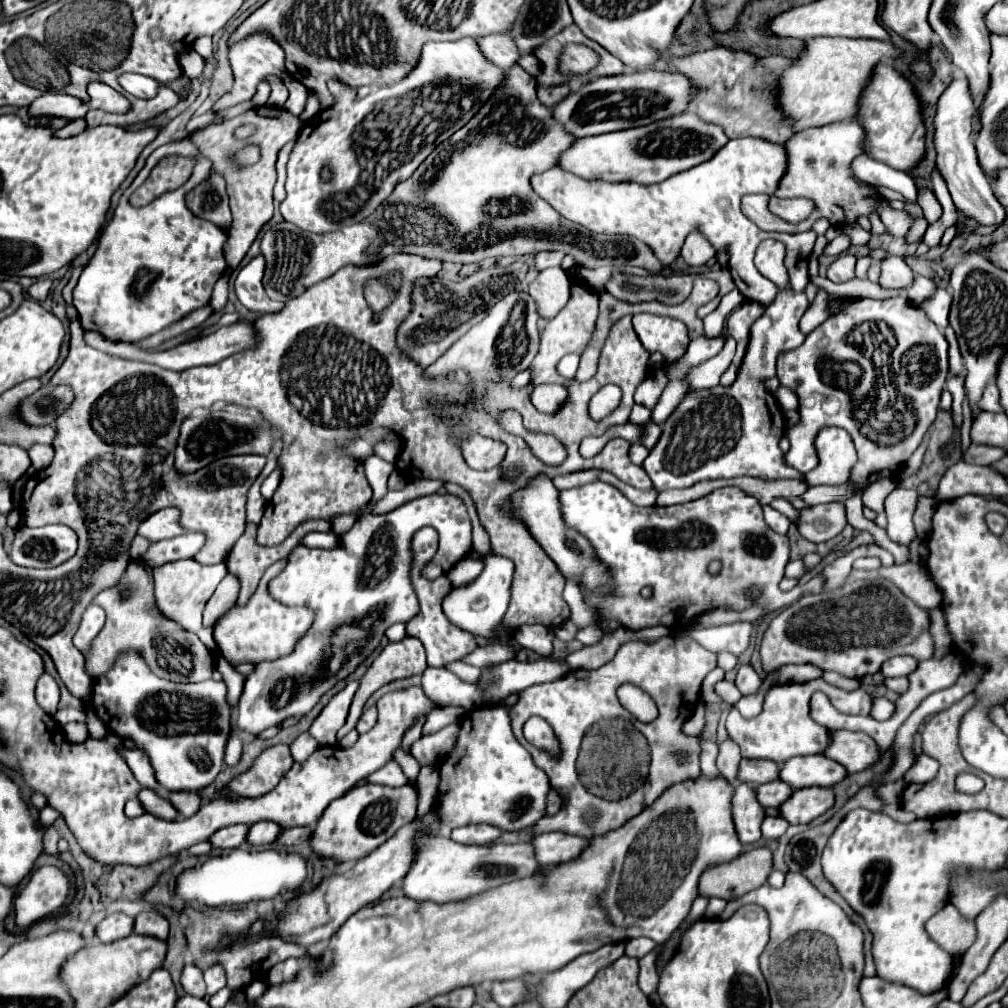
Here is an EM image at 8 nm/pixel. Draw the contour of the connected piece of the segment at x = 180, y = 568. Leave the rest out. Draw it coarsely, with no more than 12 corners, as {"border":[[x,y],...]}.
{"border":[[192,558],[154,568],[158,608],[215,653],[202,610],[226,564]]}

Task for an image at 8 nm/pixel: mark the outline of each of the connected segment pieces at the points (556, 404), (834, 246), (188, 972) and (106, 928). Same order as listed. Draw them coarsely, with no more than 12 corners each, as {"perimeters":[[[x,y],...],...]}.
{"perimeters":[[[538,386],[532,404],[542,413],[551,414],[566,400],[566,386]],[[840,234],[830,241],[823,254],[837,256],[850,245],[849,238]],[[190,960],[182,968],[180,984],[196,998],[206,996],[202,970]],[[110,914],[96,926],[100,942],[130,936],[134,918]]]}

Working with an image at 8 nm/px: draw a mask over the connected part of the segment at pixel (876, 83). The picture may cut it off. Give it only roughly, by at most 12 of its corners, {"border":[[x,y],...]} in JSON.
{"border":[[876,64],[860,92],[864,154],[910,172],[924,124],[910,80]]}

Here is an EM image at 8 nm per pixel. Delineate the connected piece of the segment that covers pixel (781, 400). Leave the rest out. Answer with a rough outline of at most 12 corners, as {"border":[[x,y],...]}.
{"border":[[780,386],[774,392],[784,412],[798,408],[792,390]]}

